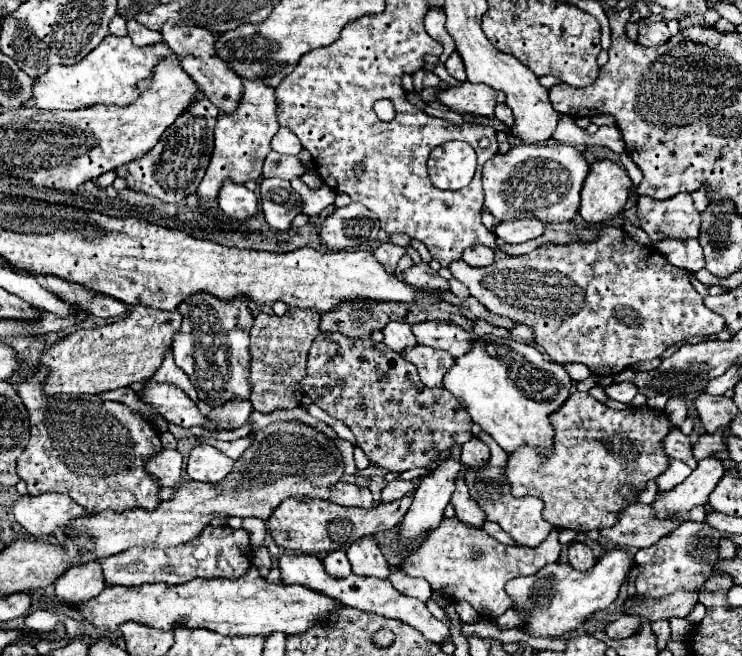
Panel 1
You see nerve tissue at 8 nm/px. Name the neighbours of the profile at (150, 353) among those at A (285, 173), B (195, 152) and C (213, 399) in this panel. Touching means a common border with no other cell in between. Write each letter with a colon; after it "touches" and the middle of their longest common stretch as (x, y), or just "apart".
A: apart
B: apart
C: touches (179, 328)

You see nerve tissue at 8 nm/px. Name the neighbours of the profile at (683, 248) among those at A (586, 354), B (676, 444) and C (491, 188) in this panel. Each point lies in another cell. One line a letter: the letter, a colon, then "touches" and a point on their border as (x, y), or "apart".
A: touches (669, 262)
B: apart
C: apart

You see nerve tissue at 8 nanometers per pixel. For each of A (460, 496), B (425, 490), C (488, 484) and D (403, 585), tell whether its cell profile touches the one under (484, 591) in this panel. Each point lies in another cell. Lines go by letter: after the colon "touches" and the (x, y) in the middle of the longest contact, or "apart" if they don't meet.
A: touches (465, 524)
B: touches (434, 526)
C: touches (539, 544)
D: touches (415, 577)

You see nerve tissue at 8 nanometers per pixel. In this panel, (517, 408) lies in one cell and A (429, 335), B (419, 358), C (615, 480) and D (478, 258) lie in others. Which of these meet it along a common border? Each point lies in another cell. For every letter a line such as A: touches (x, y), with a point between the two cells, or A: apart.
A: touches (468, 351)
B: touches (447, 372)
C: touches (553, 436)
D: apart

